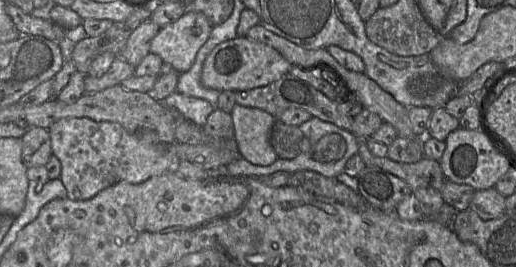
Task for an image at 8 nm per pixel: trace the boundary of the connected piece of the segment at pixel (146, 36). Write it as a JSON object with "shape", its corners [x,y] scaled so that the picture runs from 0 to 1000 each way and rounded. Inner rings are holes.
{"shape":[[[291,67],[281,71],[252,131],[233,206],[246,236],[266,251],[291,195],[295,150],[312,105]]]}

